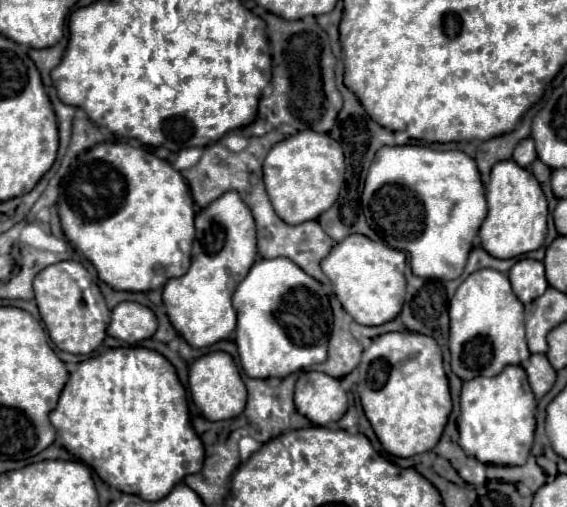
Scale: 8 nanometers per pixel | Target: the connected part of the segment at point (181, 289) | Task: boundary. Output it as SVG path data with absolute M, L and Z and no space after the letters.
M225 192L221 198L211 202L203 212L195 216L195 228L197 236L193 242L193 258L191 268L181 278L171 278L163 288L163 304L167 308L167 316L173 324L173 328L183 336L183 340L193 348L205 348L213 346L219 340L229 340L235 330L235 308L231 304L231 296L235 292L235 286L247 276L249 268L255 262L257 256L257 240L255 240L255 222L247 208L247 204L239 198L237 192Z

